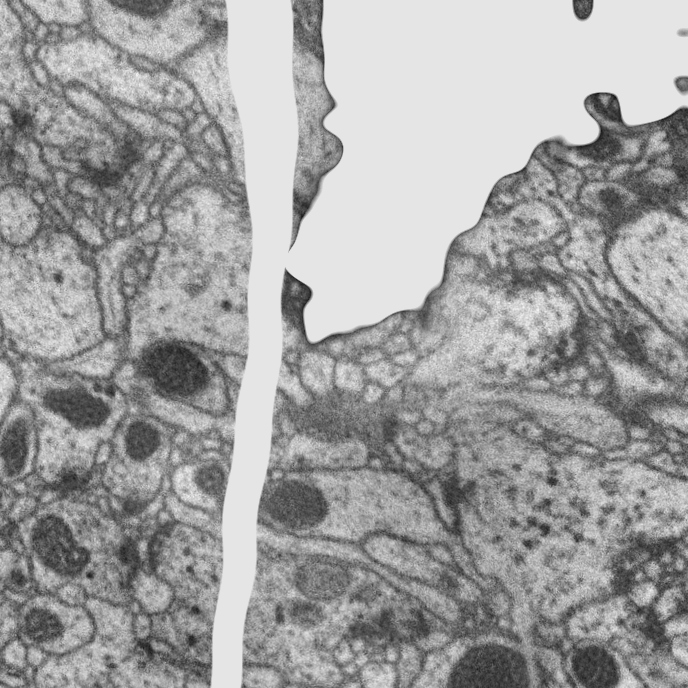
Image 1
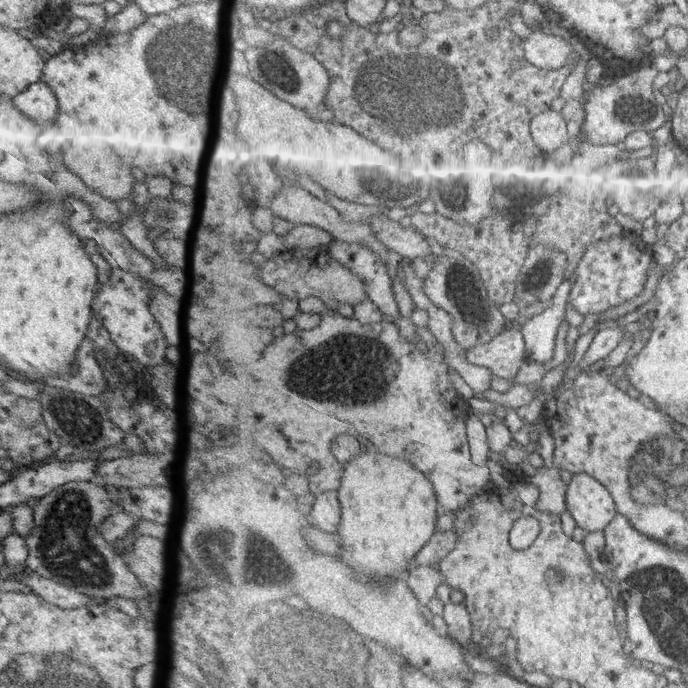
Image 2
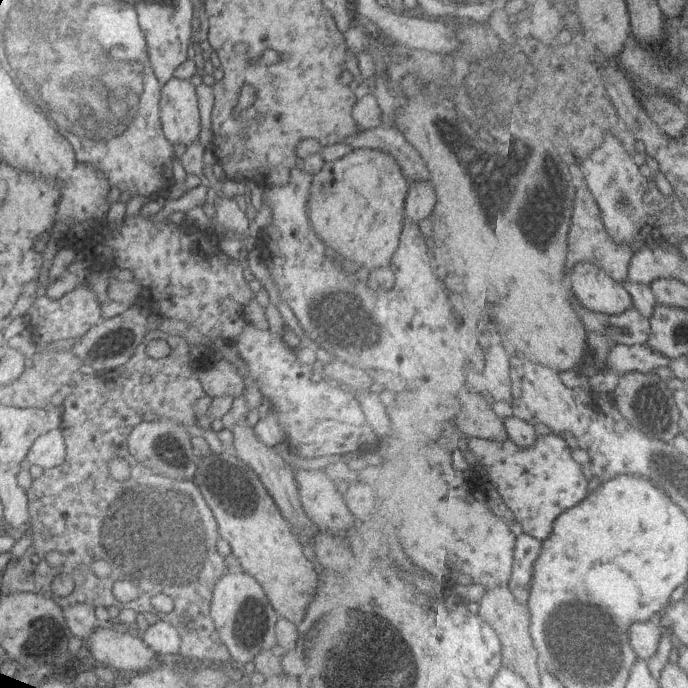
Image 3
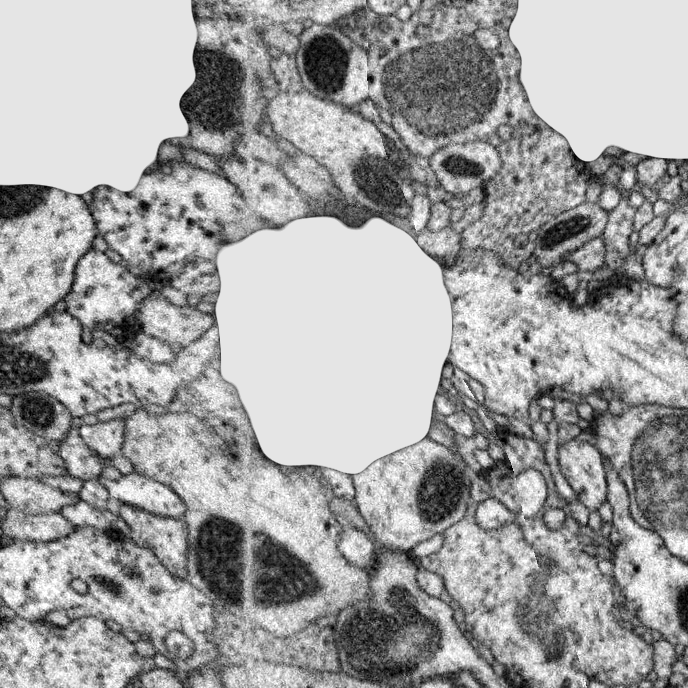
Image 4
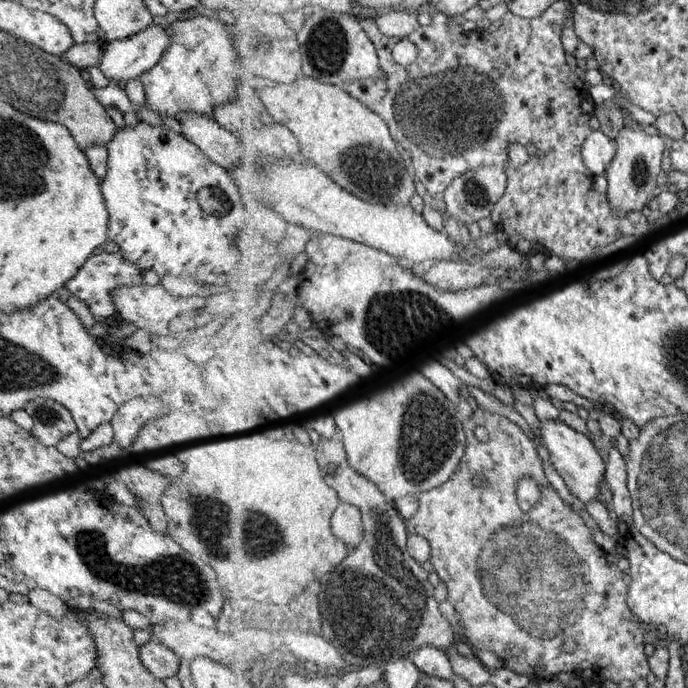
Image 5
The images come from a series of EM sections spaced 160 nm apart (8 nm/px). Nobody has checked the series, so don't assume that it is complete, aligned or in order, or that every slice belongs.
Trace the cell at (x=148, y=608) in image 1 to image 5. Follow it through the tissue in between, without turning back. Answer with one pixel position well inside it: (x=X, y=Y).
(x=601, y=149)

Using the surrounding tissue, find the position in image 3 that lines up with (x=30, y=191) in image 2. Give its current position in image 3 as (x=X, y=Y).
(x=589, y=620)

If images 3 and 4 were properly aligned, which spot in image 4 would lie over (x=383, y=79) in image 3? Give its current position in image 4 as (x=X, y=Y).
(x=425, y=626)

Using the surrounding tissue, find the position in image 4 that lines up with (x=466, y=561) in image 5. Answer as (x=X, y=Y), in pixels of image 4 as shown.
(x=477, y=594)

